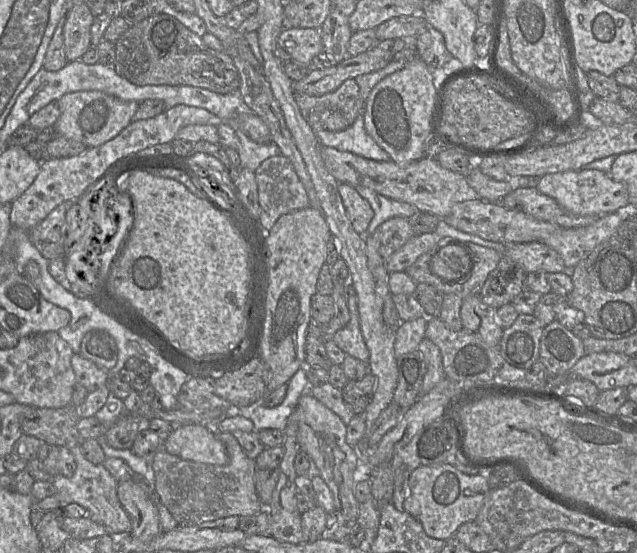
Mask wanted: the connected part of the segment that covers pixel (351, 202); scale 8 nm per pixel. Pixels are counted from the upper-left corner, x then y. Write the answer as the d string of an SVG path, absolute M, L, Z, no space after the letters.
M346 183L338 184L338 192L354 230L365 235L374 217L374 211L369 202L353 186Z

